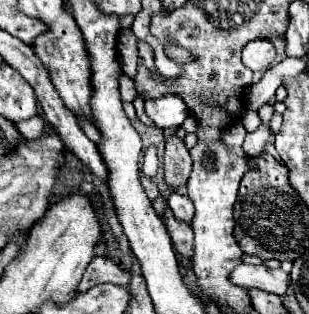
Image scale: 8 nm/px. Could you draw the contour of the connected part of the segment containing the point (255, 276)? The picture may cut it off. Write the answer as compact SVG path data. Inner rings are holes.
M240 264L236 270L230 274L230 280L238 286L244 288L258 288L276 296L286 296L288 292L288 274L282 270L270 270L264 264L262 266L250 266L250 264Z

